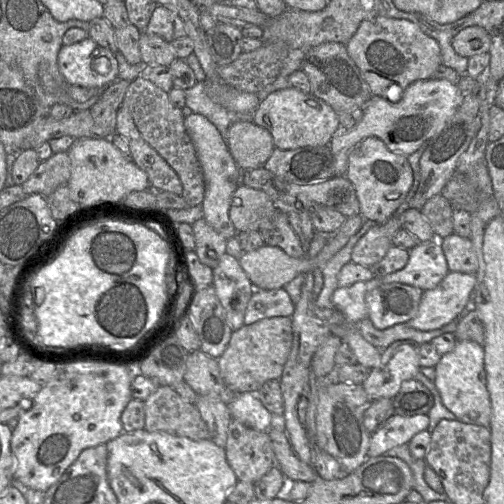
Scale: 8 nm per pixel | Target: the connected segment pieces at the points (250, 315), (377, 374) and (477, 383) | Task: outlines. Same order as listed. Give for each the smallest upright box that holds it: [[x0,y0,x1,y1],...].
[[244,288,295,325],[362,341,420,401],[434,341,491,428]]

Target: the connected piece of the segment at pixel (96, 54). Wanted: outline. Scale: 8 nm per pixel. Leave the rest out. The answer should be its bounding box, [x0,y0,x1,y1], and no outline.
[58,37,119,89]

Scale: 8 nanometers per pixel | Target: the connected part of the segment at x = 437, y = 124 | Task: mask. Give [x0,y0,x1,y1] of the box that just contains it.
[329,78,463,176]

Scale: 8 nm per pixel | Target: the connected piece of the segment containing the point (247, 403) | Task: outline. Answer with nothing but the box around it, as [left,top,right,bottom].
[228,393,274,432]

